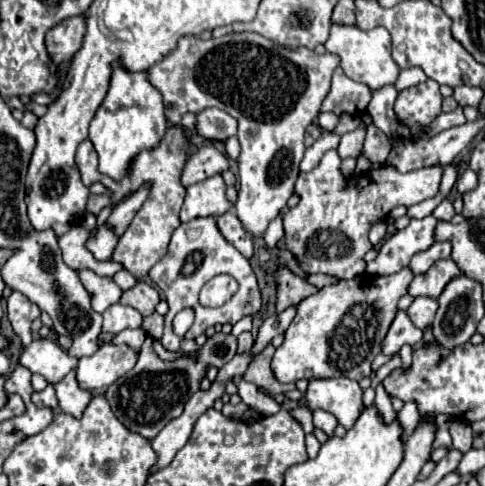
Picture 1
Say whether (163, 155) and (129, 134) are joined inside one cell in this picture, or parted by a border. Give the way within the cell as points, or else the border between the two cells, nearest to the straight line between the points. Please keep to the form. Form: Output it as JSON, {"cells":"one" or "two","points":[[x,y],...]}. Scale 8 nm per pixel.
{"cells":"two","points":[[124,178],[128,176],[130,166],[140,152],[153,150],[160,145],[168,131],[169,125]]}

